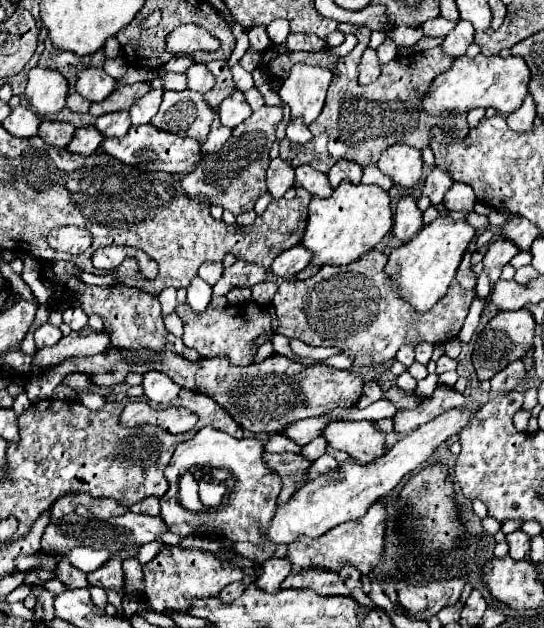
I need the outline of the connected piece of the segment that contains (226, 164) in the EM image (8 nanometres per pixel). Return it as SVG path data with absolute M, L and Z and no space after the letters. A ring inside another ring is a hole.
M263 106L255 110L245 122L233 128L231 138L225 142L223 150L219 150L217 158L211 158L211 154L207 154L207 158L201 158L199 166L193 172L181 178L185 194L189 194L191 200L197 198L209 208L221 206L235 216L239 216L239 212L253 210L257 198L267 192L265 172L269 166L269 150L275 142L275 128L281 118L283 110L277 106Z

